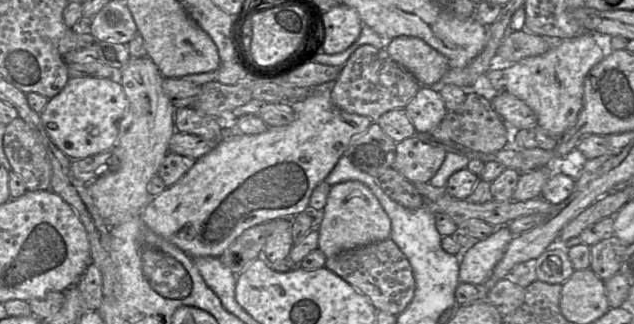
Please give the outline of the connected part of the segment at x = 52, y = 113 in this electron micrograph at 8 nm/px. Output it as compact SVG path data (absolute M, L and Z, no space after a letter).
M70 77L63 90L49 99L40 119L53 144L72 160L84 159L109 150L118 136L119 121L128 106L122 85L110 78Z

